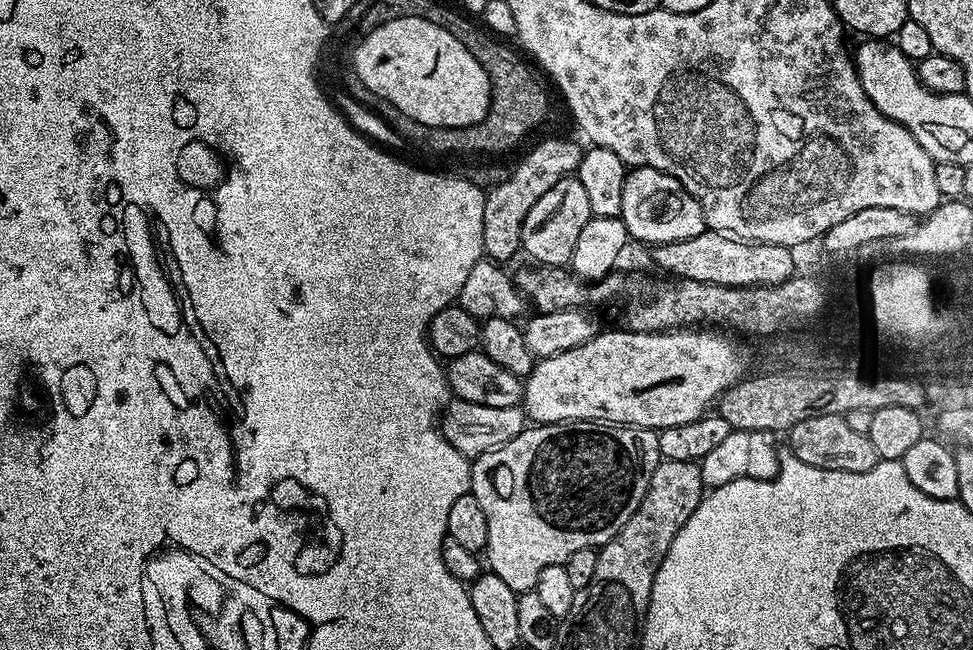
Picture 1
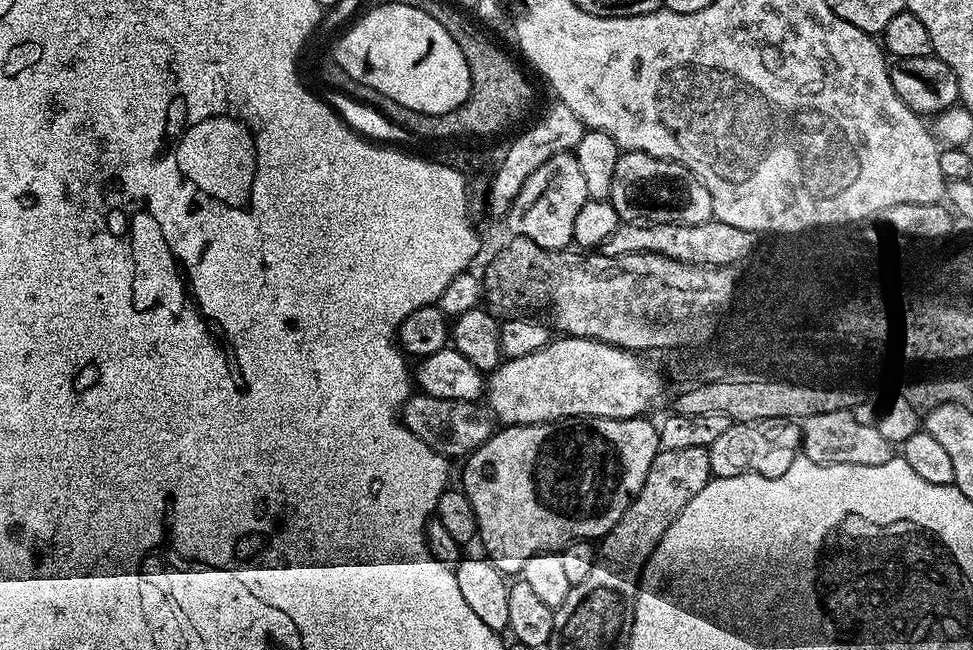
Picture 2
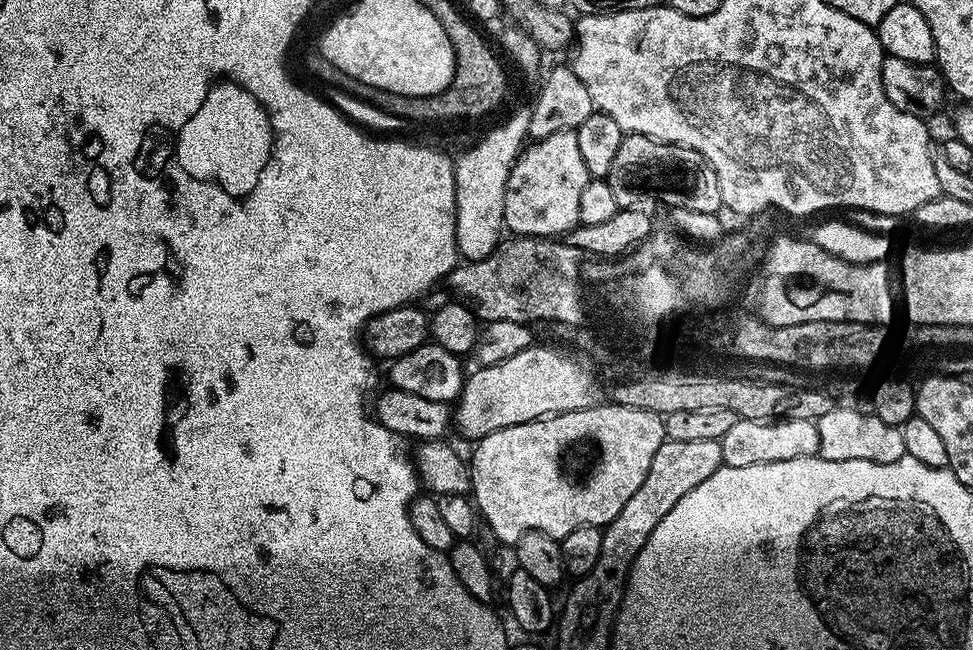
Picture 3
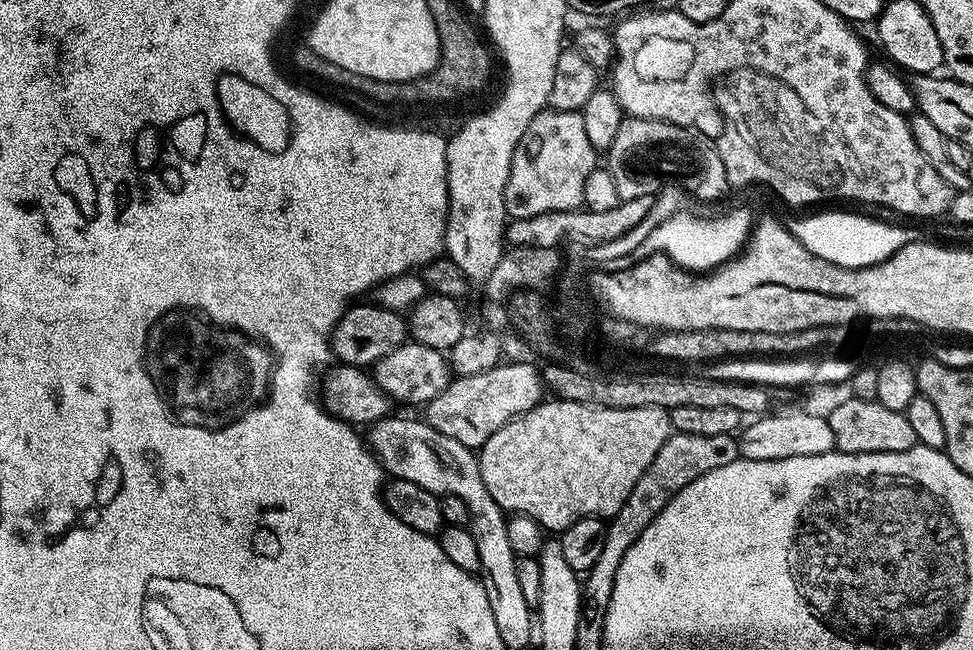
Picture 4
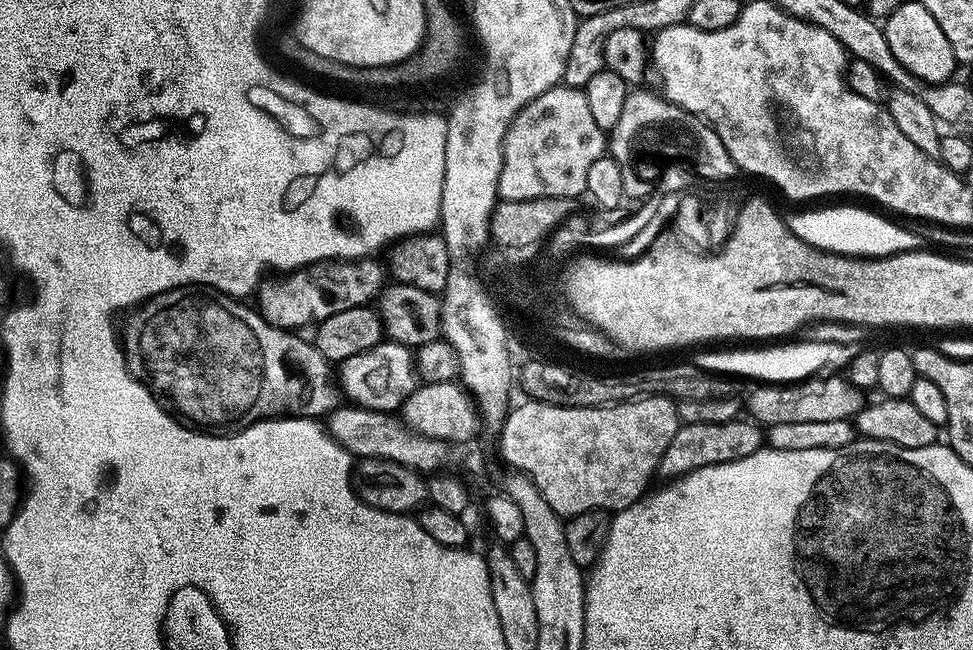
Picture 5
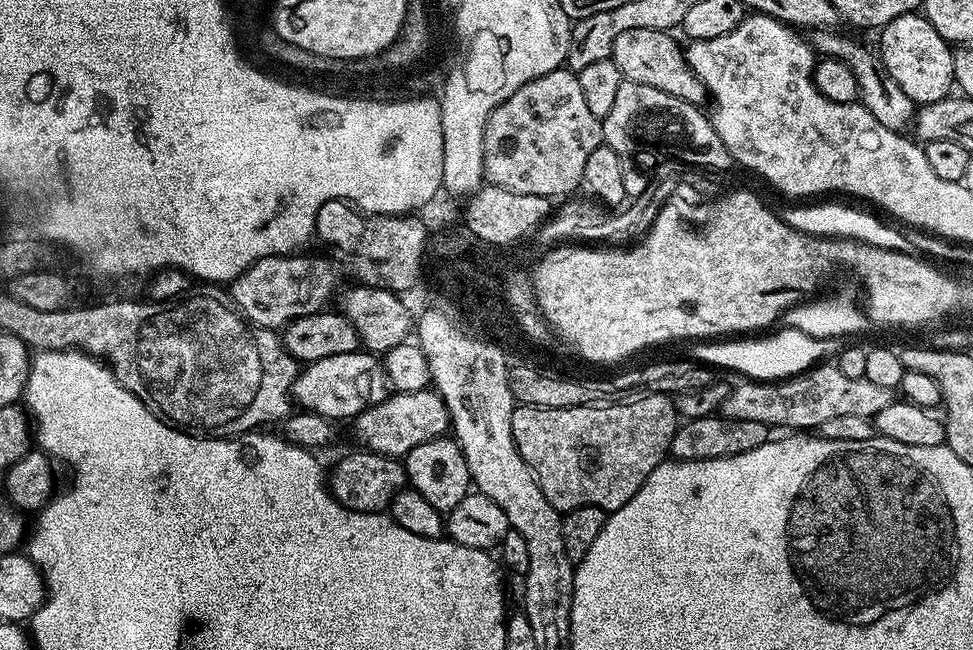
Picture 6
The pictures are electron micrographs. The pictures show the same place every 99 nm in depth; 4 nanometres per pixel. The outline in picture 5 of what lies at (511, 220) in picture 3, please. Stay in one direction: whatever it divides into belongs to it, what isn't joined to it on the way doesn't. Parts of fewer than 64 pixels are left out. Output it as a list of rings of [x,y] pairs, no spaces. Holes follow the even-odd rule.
[[[557,86],[538,94],[517,114],[504,135],[502,142],[502,174],[498,178],[496,191],[500,200],[533,200],[557,196],[563,200],[572,200],[587,193],[586,174],[590,174],[590,165],[606,152],[606,133],[601,130],[590,115],[590,105],[582,88]]]

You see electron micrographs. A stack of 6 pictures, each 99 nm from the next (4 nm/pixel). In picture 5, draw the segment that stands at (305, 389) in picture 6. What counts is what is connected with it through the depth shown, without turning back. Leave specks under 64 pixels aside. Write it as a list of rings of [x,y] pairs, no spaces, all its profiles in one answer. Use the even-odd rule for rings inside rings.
[[[381,342],[362,354],[356,354],[354,358],[339,361],[338,364],[339,391],[343,399],[357,409],[368,409],[381,414],[399,413],[406,398],[410,398],[417,386],[416,357],[413,349],[404,344]]]

